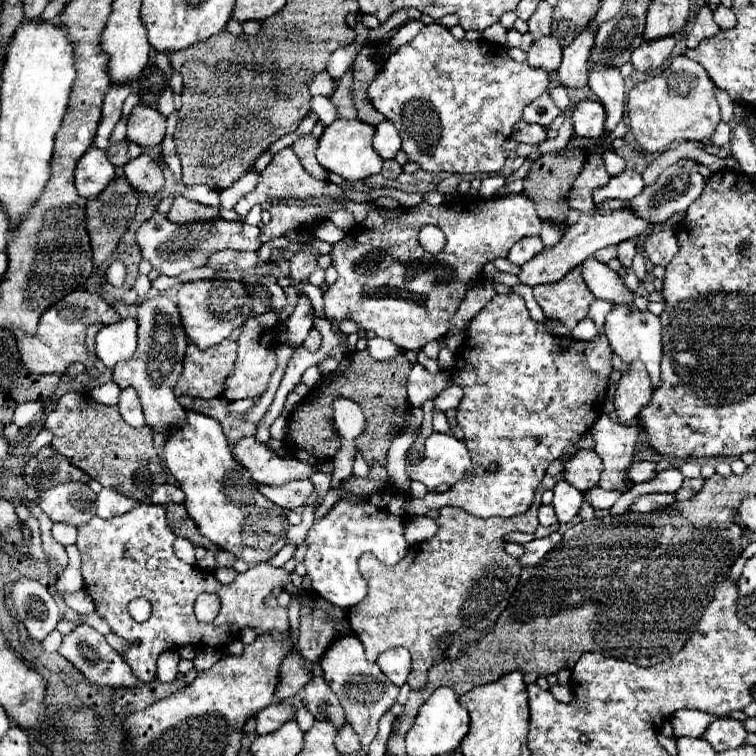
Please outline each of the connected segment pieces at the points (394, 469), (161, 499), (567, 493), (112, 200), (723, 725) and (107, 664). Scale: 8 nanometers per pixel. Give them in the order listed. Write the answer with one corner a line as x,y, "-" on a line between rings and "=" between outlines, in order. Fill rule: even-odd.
417,428
417,432
413,430
405,430
403,434
399,434
399,440
395,440
387,452
387,472
389,472
389,484
403,488
405,492
409,490
409,480
405,478
405,452
413,446
415,438
419,438
421,428
=
163,484
159,486
153,496
151,496
151,502
157,504
157,506
165,506
169,502
175,502
175,504
183,504
185,500
185,494
179,486
173,486
173,484
=
559,482
553,488
553,494
555,494
553,508
555,508
557,520
561,524
571,522
573,516
577,516
581,504
583,504
583,494
577,488
571,488
571,484
567,484
567,482
=
115,178
95,200
87,202
87,232
91,238
95,266
101,266
113,254
119,238
125,234
129,226
129,220
135,216
135,208
137,208
137,192
123,178
=
717,718
709,724
703,738
707,738
707,742
717,752
725,752
725,750
733,750
733,748
743,746
747,734
749,732
745,730
743,722
733,720
733,718
=
81,624
67,636
63,636
63,642
57,650
63,658
67,658
89,684
95,684
97,688
137,688
143,686
143,682
133,674
133,670
125,664
125,660
107,644
105,636
101,636
95,628

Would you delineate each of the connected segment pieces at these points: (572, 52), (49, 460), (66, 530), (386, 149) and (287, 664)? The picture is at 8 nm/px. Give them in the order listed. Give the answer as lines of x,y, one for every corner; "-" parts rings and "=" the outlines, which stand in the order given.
585,28
569,48
563,50
563,62
557,70
557,78
565,88
587,86
587,58
593,48
593,34
=
51,446
41,448
41,452
35,458
31,458
31,462
25,466
23,478
25,484
33,486
35,490
47,490
65,482
87,484
91,480
83,470
67,464
65,456
61,456
=
53,524
53,538
59,544
63,544
63,546
75,544
75,540
77,540
77,528
75,526
67,526
67,524
=
383,120
377,128
375,128
375,136
373,136
373,148
381,158
395,158
397,150
401,148
401,136
397,132
397,128
=
297,654
285,656
281,662
281,668
279,668
279,682
277,682
275,696
279,696
279,700
293,698
307,684
309,678
311,678
311,674
307,674
301,668

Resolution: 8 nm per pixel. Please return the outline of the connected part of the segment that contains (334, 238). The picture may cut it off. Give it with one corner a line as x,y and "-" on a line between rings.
327,219
322,221
315,230
314,233
316,238
328,242
333,245
343,238
345,233
337,228
331,220

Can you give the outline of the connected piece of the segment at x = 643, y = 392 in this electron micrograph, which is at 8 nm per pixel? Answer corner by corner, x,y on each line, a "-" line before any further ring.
631,364
615,392
615,410
619,414
619,422
631,424
633,420
637,420
641,408
647,404
647,400
651,400
651,394
651,380
643,364

